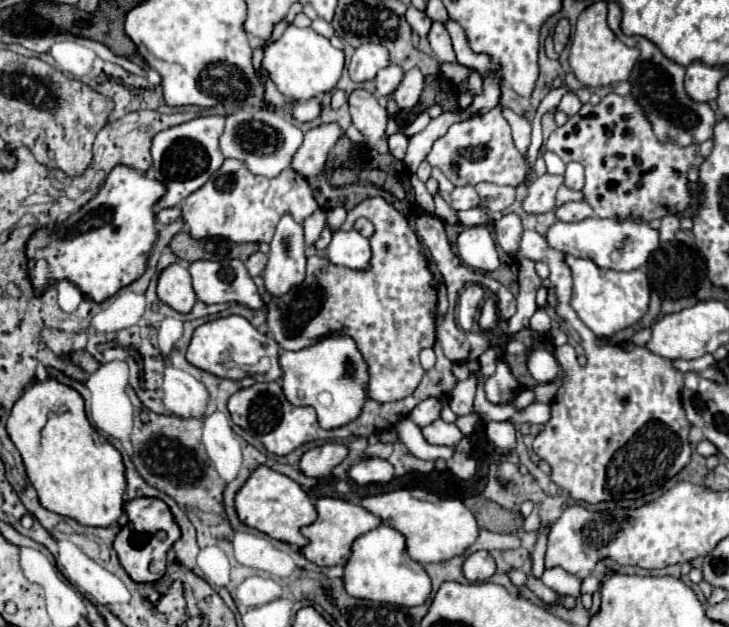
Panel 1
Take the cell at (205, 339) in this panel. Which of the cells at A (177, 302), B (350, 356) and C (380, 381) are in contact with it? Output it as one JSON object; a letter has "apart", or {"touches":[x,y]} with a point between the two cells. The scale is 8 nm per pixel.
{"A":"apart","B":{"touches":[280,365]},"C":{"touches":[273,340]}}

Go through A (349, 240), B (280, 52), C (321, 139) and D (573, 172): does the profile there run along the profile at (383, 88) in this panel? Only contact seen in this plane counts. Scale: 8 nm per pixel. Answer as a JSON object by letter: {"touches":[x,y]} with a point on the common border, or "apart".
{"A":"apart","B":"apart","C":"apart","D":"apart"}

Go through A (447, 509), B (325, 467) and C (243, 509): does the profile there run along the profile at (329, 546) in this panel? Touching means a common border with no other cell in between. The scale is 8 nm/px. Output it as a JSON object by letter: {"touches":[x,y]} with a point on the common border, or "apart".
{"A":{"touches":[371,512]},"B":"apart","C":{"touches":[309,524]}}

